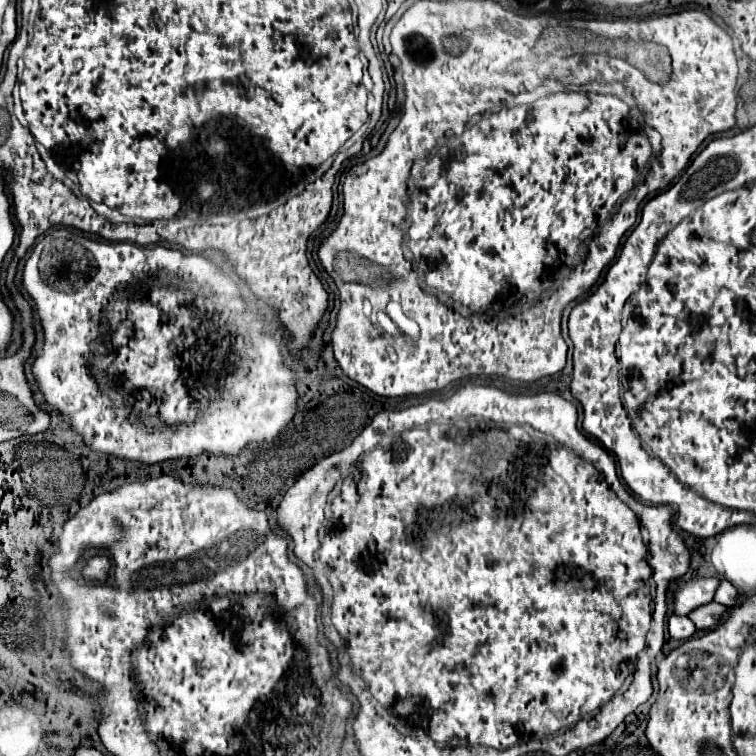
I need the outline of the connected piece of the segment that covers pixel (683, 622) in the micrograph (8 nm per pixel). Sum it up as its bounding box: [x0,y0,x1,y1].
[667,615,697,641]

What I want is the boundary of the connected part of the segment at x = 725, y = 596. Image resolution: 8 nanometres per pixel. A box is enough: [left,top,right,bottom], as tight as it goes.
[715,581,737,607]

